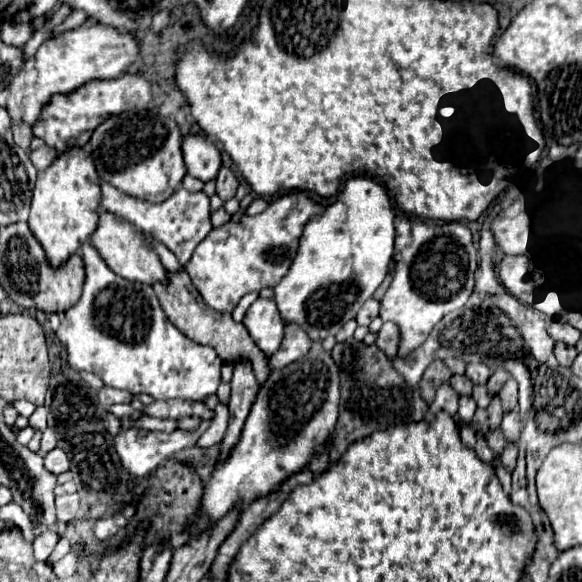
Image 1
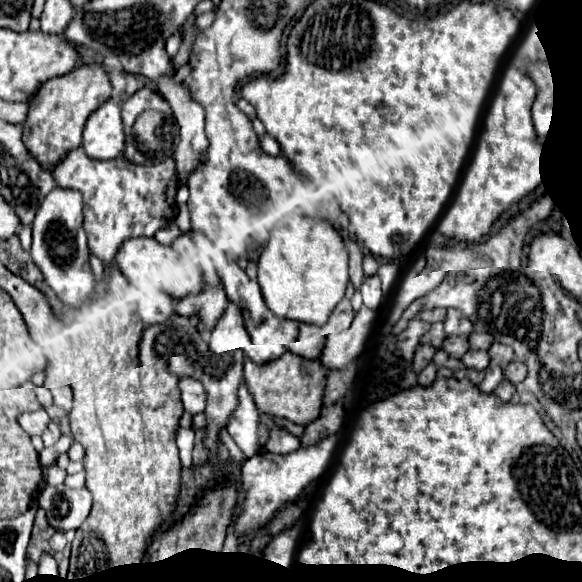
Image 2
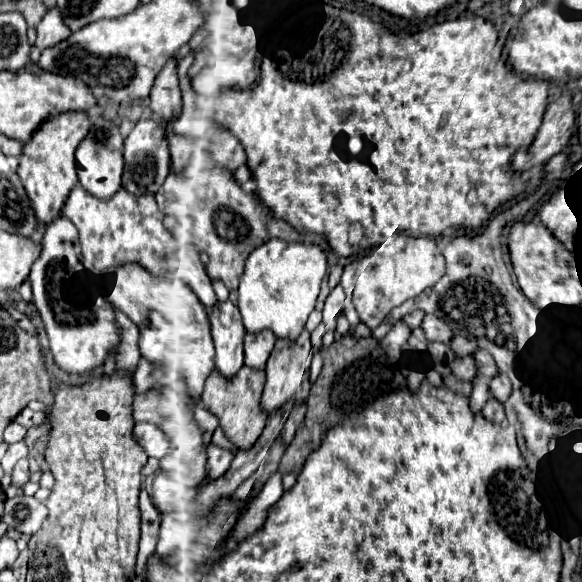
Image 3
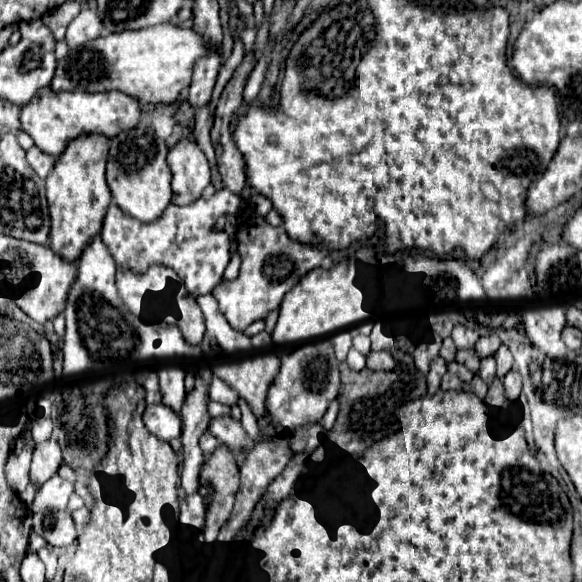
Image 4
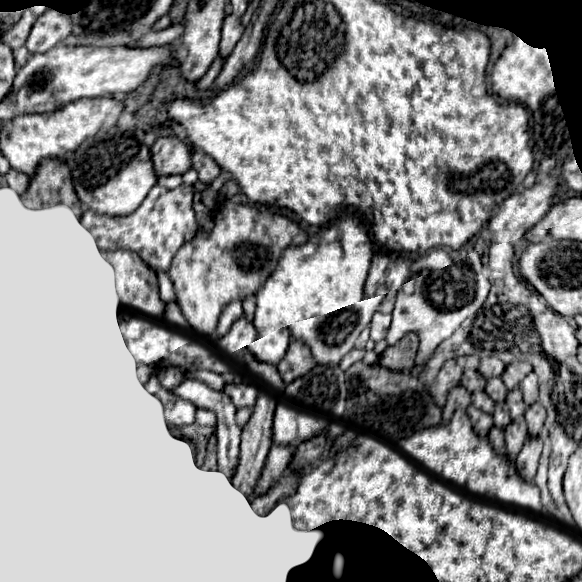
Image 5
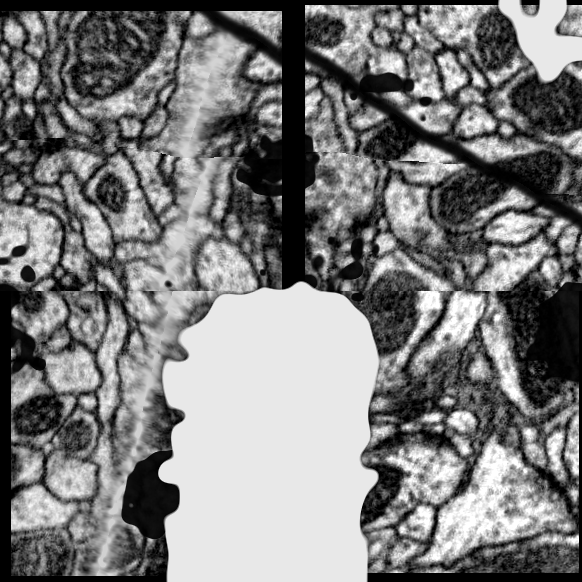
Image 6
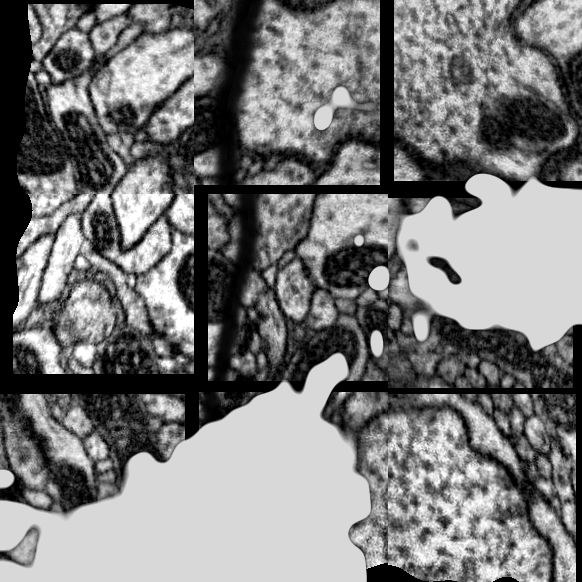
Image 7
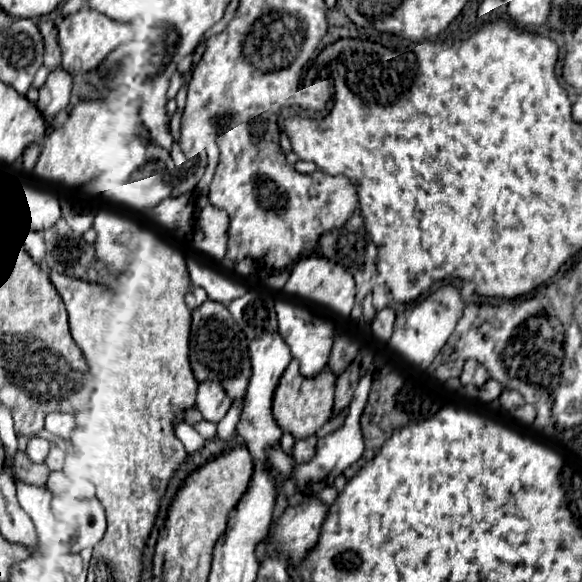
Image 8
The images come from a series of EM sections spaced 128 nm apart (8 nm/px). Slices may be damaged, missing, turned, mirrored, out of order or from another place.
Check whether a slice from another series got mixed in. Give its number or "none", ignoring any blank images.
6

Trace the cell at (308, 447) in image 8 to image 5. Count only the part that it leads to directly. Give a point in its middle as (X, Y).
(244, 396)

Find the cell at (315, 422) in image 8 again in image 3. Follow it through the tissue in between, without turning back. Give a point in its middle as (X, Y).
(237, 401)

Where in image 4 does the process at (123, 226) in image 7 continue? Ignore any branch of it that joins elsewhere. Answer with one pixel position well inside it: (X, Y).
(78, 194)

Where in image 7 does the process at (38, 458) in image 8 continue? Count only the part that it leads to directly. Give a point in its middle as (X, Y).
(98, 450)

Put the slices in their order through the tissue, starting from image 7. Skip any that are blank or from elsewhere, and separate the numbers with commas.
7, 1, 5, 4, 3, 2, 8

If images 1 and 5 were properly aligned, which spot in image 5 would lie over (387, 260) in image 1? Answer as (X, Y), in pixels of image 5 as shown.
(369, 288)

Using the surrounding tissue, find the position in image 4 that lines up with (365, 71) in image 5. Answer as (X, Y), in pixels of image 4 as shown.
(384, 52)

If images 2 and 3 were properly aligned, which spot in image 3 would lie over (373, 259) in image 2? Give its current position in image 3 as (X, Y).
(340, 272)

